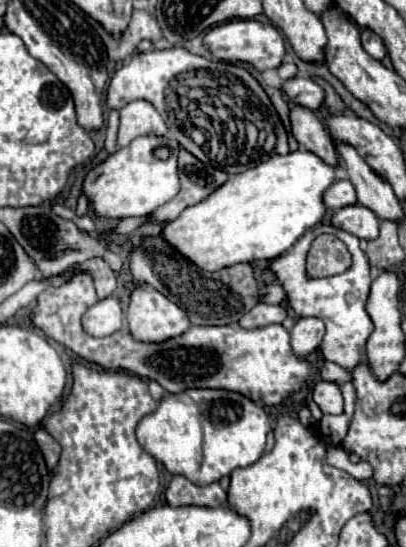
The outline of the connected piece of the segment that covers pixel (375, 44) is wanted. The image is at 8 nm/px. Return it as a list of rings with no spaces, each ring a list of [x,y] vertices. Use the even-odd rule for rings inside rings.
[[[362,29],[362,47],[364,51],[374,57],[374,59],[382,59],[386,55],[386,47],[384,47],[384,41],[380,35],[376,35],[374,31],[370,29]]]

